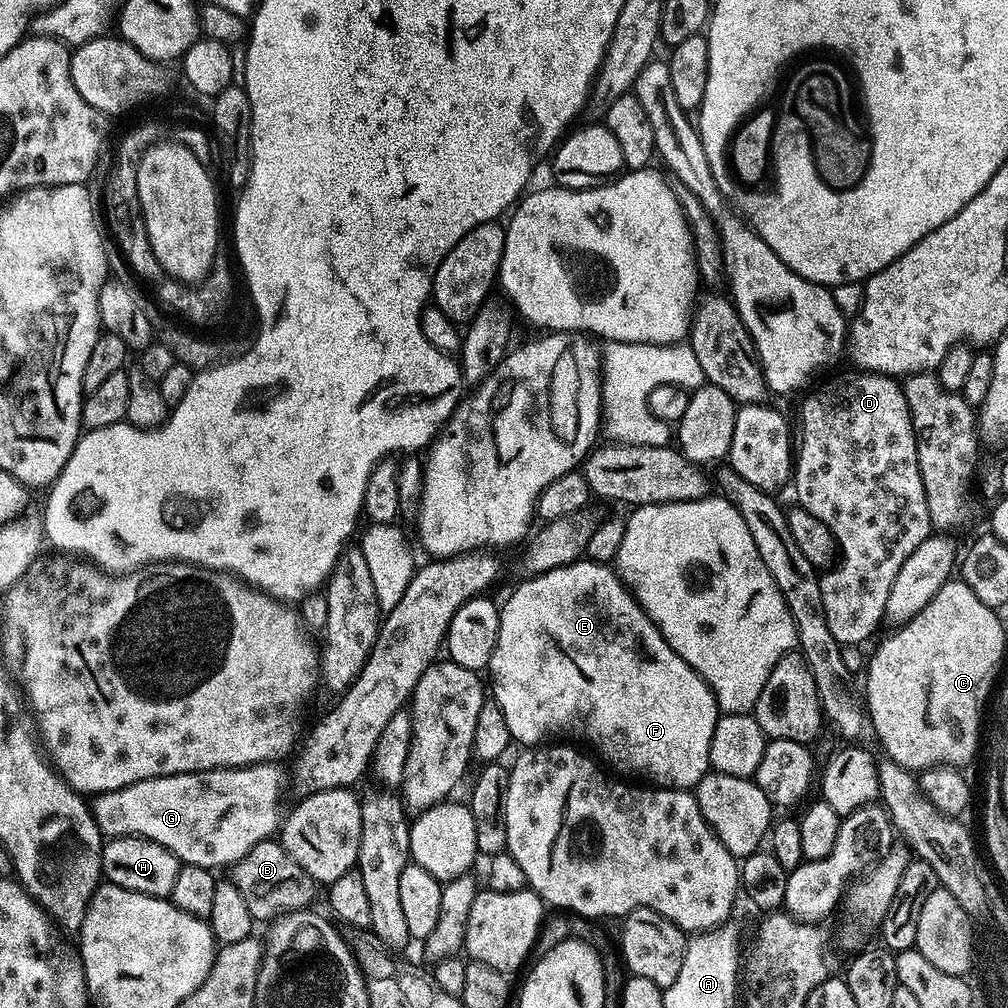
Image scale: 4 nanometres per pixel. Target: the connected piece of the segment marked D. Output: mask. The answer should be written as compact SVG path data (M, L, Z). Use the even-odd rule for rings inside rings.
M851 371L826 381L817 392L805 398L800 408L804 441L798 444L794 478L799 496L807 499L806 507L810 514L826 522L839 551L848 560L848 568L844 568L844 572L832 568L836 576L829 576L827 572L823 574L828 580L820 576L826 626L830 626L830 634L834 634L842 646L860 646L864 644L863 640L877 635L878 628L872 625L872 620L885 619L884 607L898 570L933 531L930 510L926 506L926 490L918 470L916 431L912 428L912 415L901 381L878 372ZM872 568L880 568L884 584L844 584L852 572L856 572L856 576L864 576L864 580L872 580L872 576L876 576Z

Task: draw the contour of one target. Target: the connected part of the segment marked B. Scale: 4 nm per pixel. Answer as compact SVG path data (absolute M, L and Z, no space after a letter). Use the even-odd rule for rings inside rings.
M271 838L258 842L248 854L230 868L230 879L238 886L242 898L250 906L257 921L275 921L285 915L286 910L304 910L316 896L318 885L316 879L306 872L294 860L279 839Z

